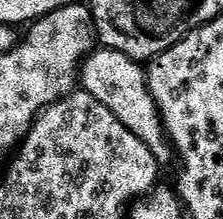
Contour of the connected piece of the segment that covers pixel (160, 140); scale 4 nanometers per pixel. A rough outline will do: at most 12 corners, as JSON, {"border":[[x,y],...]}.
{"border":[[99,47],[80,84],[159,162],[172,156],[143,65]]}

